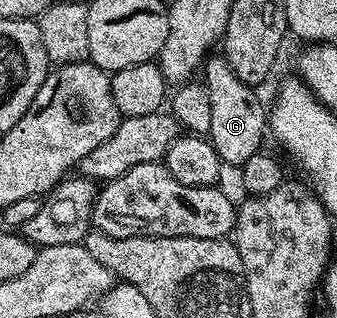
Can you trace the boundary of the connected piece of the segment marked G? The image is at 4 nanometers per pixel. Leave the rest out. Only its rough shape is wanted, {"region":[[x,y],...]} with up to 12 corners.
{"region":[[224,55],[203,65],[222,165],[262,151],[267,108]]}

